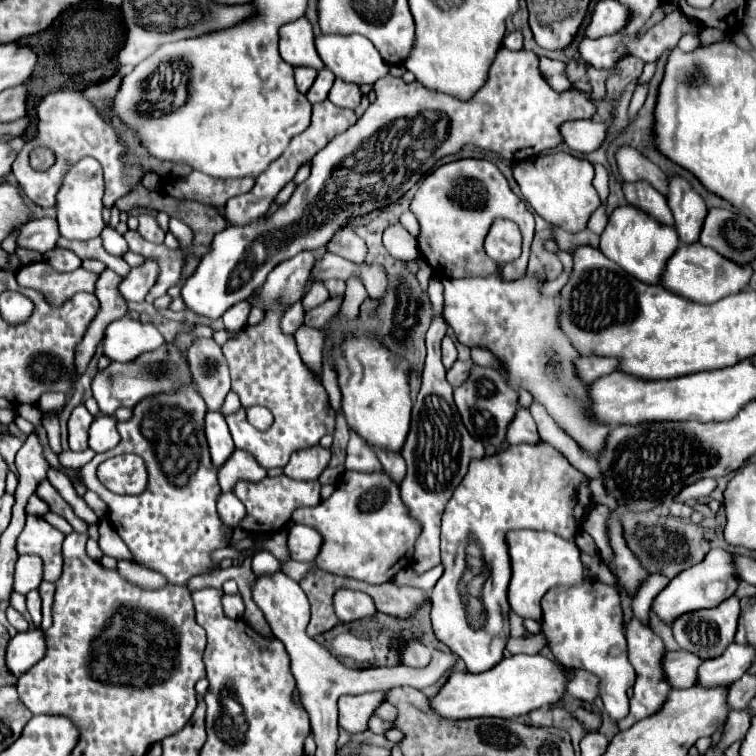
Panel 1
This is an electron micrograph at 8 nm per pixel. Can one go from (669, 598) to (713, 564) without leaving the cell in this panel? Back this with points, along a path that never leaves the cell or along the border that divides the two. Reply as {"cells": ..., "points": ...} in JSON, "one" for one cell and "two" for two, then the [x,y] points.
{"cells":"one","points":[[693,580]]}

